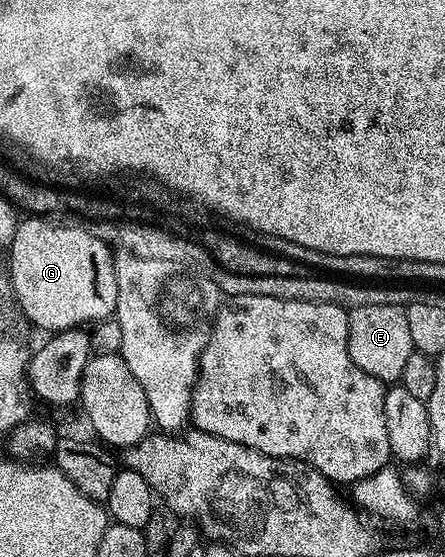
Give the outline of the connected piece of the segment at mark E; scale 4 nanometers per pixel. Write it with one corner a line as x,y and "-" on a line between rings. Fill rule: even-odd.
360,305
351,307
347,320
347,350
358,368
380,382
399,381
406,361
414,353
406,308
398,305

